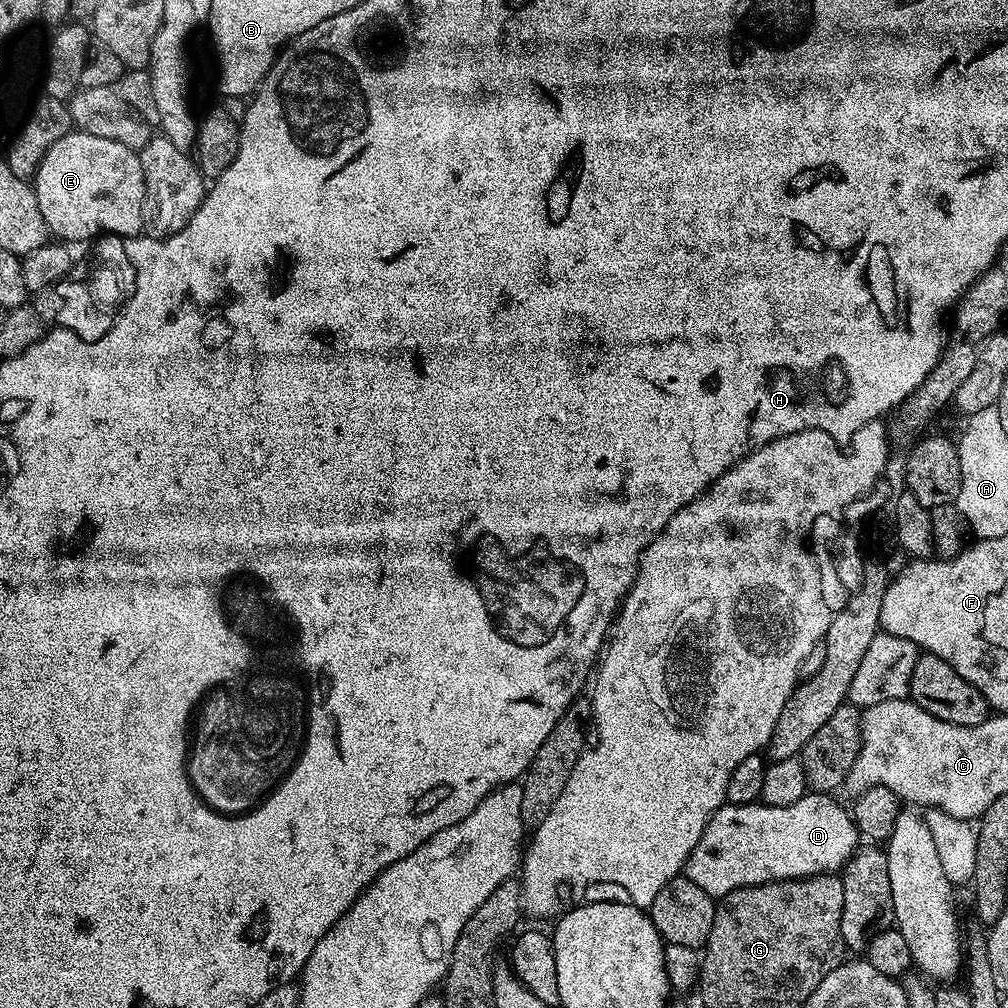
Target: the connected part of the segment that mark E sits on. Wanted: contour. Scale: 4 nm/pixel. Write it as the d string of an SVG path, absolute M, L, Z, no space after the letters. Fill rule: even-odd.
M79 130L66 133L46 150L34 177L34 187L38 200L38 210L46 222L49 233L64 242L72 240L95 241L107 234L109 236L141 235L142 198L144 197L144 171L140 157L122 142L110 138L98 138L98 134L86 134Z

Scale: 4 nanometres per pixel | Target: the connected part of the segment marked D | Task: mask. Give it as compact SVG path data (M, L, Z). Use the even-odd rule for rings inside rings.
M809 791L798 802L783 808L763 802L755 804L724 803L710 818L698 846L684 863L683 875L694 886L702 886L713 898L723 898L739 888L769 884L775 880L801 880L803 876L836 874L852 859L862 837L856 830L849 809L836 801L832 794Z

